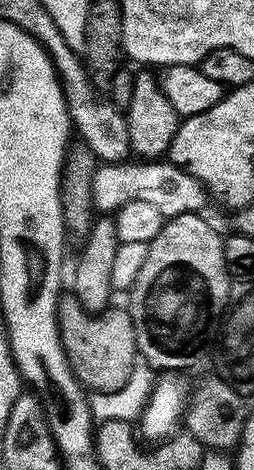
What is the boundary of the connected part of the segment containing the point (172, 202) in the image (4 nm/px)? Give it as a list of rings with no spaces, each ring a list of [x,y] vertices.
[[[168,160],[103,163],[96,169],[91,192],[93,207],[102,214],[115,213],[122,205],[140,201],[154,206],[165,219],[171,220],[185,213],[199,213],[204,210],[202,208],[206,202],[208,203],[203,184]]]

